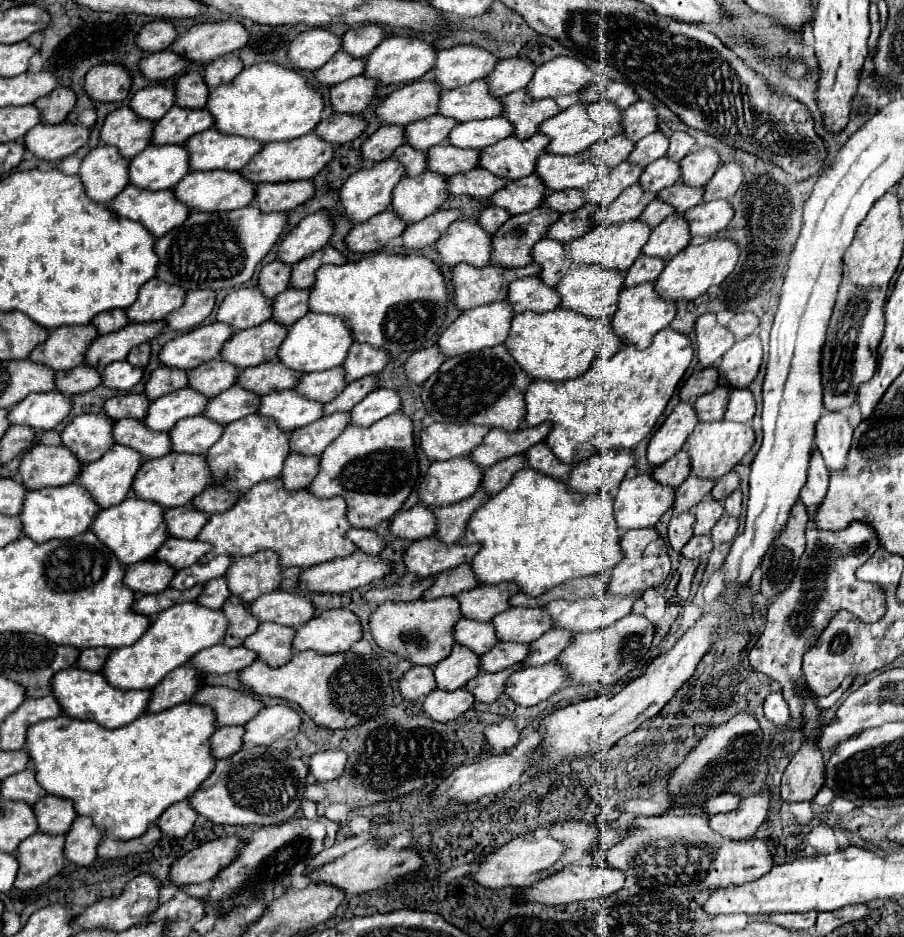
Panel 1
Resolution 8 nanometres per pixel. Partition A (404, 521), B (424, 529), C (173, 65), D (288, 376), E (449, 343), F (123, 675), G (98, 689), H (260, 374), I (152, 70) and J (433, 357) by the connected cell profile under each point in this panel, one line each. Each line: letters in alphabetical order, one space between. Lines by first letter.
A B
C I
D H
E
F
G
J

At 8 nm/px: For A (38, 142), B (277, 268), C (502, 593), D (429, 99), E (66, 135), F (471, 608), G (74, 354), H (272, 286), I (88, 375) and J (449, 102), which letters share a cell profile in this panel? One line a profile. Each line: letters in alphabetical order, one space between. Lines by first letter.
A E
B H
C F
D
G
I
J

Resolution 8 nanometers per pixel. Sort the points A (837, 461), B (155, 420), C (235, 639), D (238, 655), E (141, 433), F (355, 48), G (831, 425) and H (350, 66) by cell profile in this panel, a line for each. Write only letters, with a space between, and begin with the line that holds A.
A G
B
C
D
E
F
H

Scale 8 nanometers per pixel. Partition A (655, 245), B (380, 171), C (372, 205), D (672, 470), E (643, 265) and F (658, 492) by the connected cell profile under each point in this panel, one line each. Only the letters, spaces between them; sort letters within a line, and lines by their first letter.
A
B C
D
E
F

